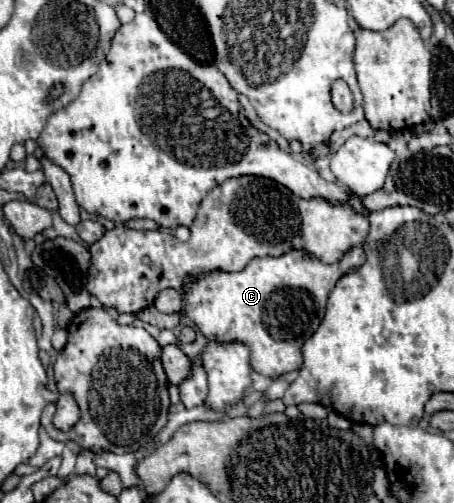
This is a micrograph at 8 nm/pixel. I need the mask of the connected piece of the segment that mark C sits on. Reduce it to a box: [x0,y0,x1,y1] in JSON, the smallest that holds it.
[182,248,366,378]

